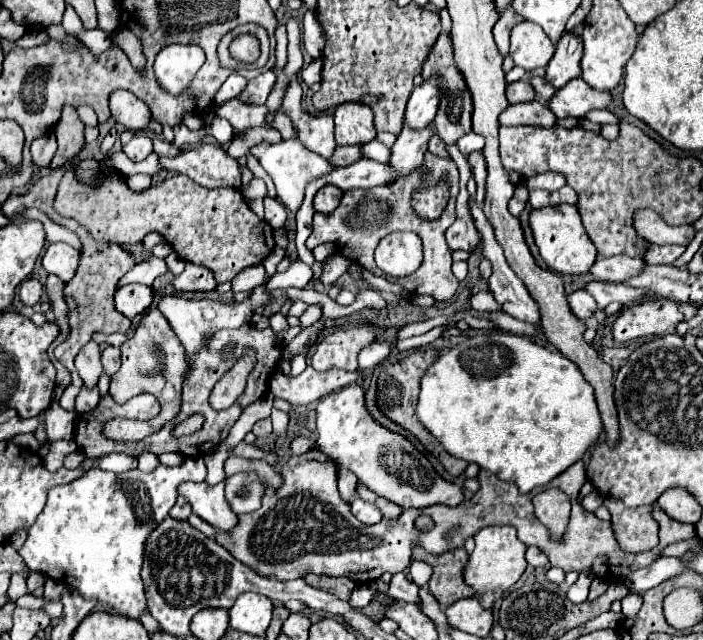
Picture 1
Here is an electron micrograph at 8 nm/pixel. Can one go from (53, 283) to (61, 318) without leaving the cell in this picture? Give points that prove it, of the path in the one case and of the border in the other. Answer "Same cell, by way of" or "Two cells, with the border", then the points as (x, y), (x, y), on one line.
Same cell, by way of (59, 301)

